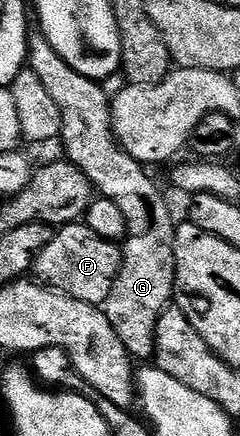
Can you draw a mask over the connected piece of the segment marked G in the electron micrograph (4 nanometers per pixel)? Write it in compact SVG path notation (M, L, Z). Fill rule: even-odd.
M48 45L33 55L31 69L41 77L47 93L61 110L60 142L65 142L64 158L93 182L94 188L123 213L128 238L121 252L121 268L115 285L103 304L111 329L129 350L134 360L154 358L155 329L159 317L175 295L177 266L173 263L173 245L177 240L177 223L165 204L165 195L153 184L146 168L121 150L113 134L111 103L105 100L100 82L76 73Z

